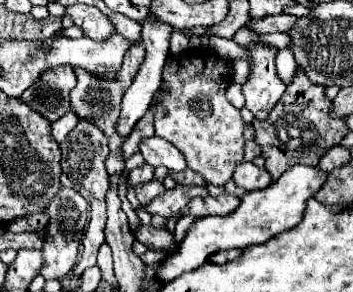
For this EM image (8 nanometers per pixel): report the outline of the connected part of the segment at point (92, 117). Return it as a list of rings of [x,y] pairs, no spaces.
[[[137,44],[127,52],[127,58],[123,60],[121,70],[115,74],[115,80],[99,80],[97,76],[93,76],[91,72],[83,70],[83,68],[75,68],[75,76],[77,76],[77,86],[71,90],[69,100],[71,100],[71,112],[79,118],[79,120],[87,120],[87,122],[95,122],[97,128],[103,130],[103,134],[107,136],[111,154],[107,158],[107,172],[109,174],[123,174],[125,170],[125,162],[123,158],[119,158],[119,146],[123,144],[123,138],[117,132],[117,122],[119,122],[119,114],[121,114],[121,98],[127,90],[127,86],[131,86],[141,62],[145,58],[145,46]]]

